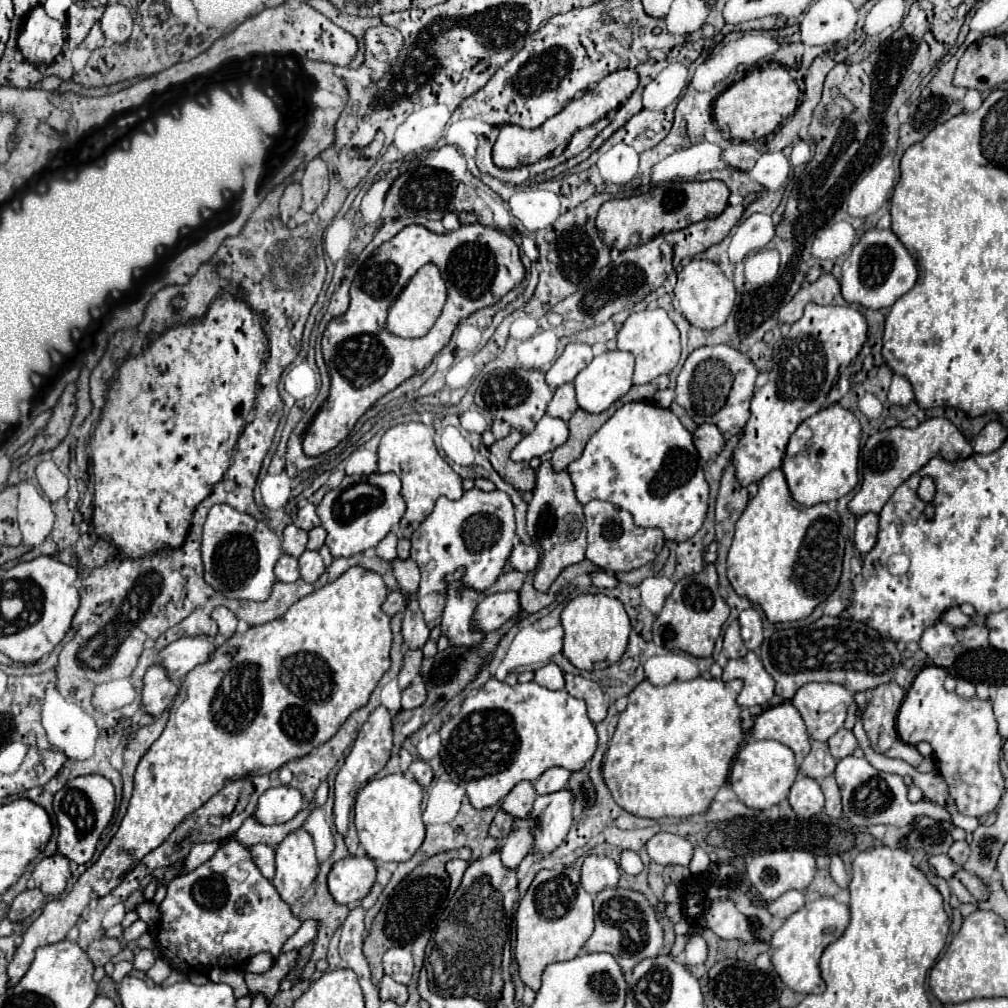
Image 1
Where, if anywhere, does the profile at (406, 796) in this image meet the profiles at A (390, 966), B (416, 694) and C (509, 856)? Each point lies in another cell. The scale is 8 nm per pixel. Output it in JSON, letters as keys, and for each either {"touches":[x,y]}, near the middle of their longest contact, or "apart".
{"A":"apart","B":"apart","C":"apart"}

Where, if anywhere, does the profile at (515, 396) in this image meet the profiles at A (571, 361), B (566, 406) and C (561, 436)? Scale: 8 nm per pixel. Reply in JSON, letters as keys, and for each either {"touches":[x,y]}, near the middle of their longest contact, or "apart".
{"A":{"touches":[546,382]},"B":{"touches":[549,402]},"C":{"touches":[535,424]}}

